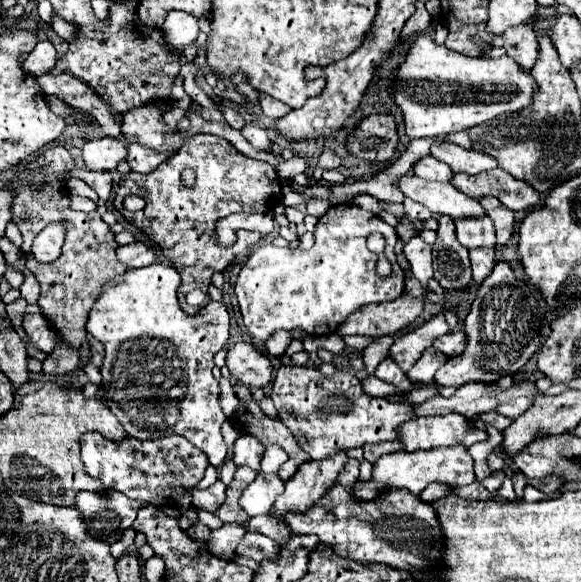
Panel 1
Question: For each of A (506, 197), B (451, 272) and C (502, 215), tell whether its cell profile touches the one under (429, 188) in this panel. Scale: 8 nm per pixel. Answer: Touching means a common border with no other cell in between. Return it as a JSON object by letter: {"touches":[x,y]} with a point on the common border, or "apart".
{"A":{"touches":[463,193]},"B":{"touches":[450,216]},"C":{"touches":[482,207]}}

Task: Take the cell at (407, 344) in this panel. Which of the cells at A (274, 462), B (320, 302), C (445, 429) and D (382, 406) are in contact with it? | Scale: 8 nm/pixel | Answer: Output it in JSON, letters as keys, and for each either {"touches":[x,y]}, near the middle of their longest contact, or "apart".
{"A":"apart","B":"apart","C":"apart","D":"apart"}

